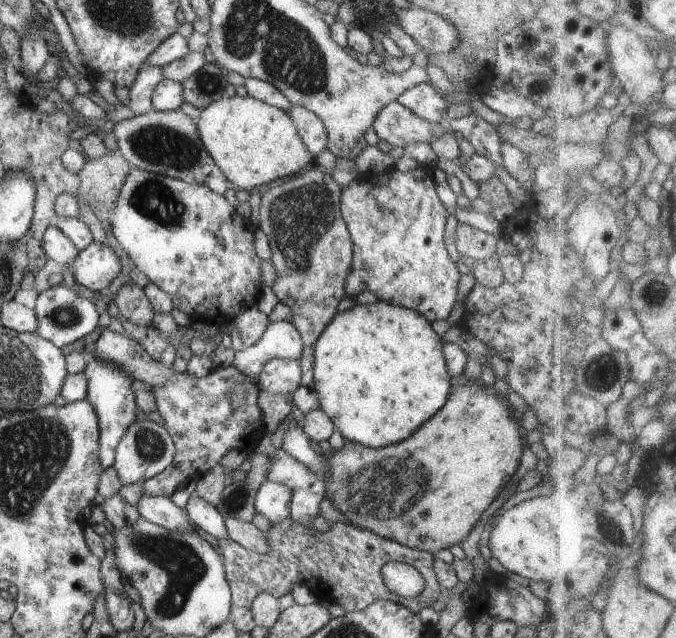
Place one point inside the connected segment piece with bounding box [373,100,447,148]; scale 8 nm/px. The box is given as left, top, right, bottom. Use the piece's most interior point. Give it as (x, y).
(397, 125)

